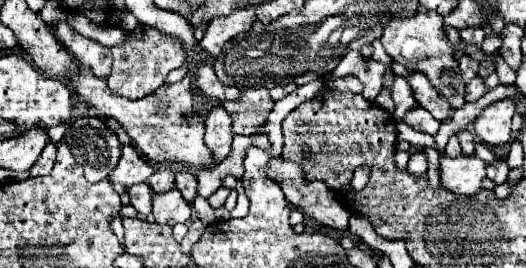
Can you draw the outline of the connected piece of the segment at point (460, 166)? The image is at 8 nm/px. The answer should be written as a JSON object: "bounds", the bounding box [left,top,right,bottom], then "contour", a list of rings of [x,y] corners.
{"bounds":[440,156,486,196],"contour":[[[456,156],[440,158],[440,182],[446,190],[454,194],[472,196],[482,188],[482,178],[486,176],[486,164],[478,156]]]}

